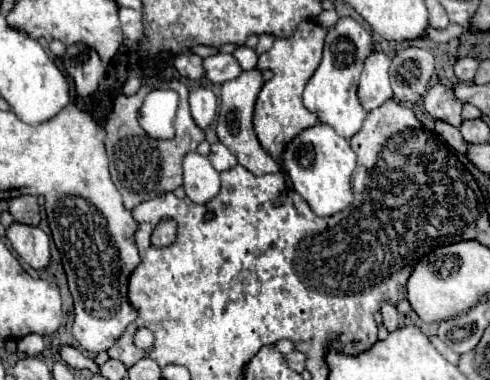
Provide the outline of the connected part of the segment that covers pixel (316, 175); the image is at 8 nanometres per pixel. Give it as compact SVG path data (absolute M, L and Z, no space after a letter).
M325 124L303 130L283 152L283 174L317 216L333 216L353 202L351 174L355 166L357 156L349 142Z

